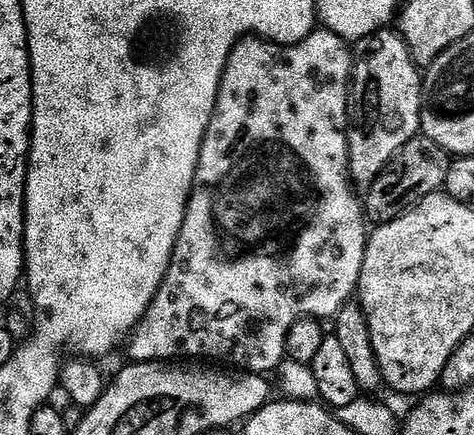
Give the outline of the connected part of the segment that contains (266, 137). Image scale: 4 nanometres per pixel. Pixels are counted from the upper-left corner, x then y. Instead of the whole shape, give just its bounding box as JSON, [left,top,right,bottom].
[128,28,368,376]

